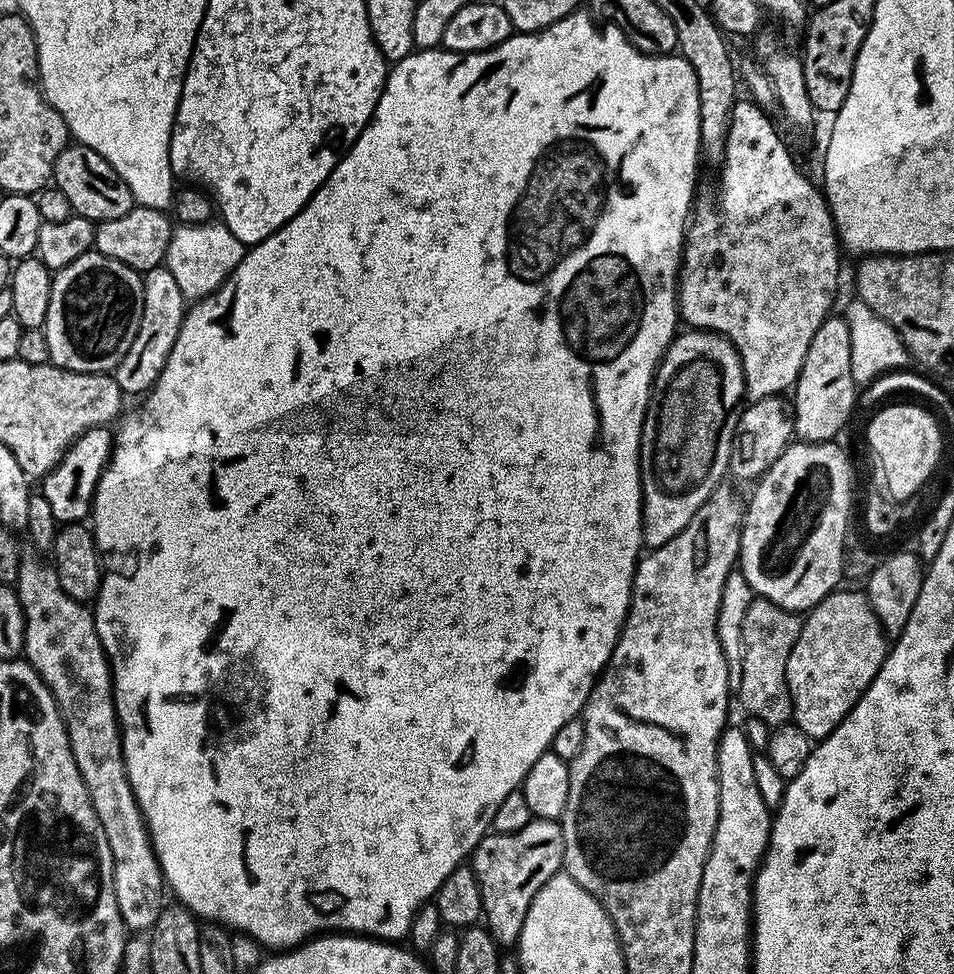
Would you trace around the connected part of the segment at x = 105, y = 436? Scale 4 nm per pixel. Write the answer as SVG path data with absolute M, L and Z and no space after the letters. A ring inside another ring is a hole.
M111 427L87 428L64 452L58 463L42 478L42 495L54 514L57 525L78 524L89 519L98 478L112 455L114 432Z

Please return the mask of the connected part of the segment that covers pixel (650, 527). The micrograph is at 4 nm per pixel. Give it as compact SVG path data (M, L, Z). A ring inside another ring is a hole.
M684 330L672 337L656 367L648 409L640 431L640 495L644 506L642 534L645 549L666 546L670 538L682 534L690 518L694 518L694 514L698 514L698 510L712 497L714 489L725 483L734 430L745 404L740 355L725 336L703 330Z

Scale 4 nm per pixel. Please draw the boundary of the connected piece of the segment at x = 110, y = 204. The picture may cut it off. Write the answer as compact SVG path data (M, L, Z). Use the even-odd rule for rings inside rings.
M79 142L71 143L60 155L52 171L52 180L54 187L66 194L73 213L93 222L122 218L134 207L130 186L122 182L114 166L110 166L110 162L106 162L98 150L87 148Z

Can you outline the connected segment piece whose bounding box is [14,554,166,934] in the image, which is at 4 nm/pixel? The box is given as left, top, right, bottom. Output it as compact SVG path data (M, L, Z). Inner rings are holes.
M21 555L18 566L18 578L15 590L20 599L24 615L24 650L32 668L40 675L42 682L51 690L64 719L68 741L74 754L74 762L78 762L78 770L88 787L94 810L102 822L102 830L106 830L106 842L110 842L110 854L114 866L114 898L118 898L118 910L122 914L122 922L129 933L151 933L158 922L160 912L166 907L166 885L160 873L160 864L152 850L152 842L148 829L144 826L144 818L140 807L132 793L132 787L126 774L124 755L120 745L122 733L116 721L116 707L112 701L112 670L108 663L108 655L104 652L102 642L96 633L96 621L93 613L88 612L81 601L70 598L56 577L56 569L44 564L36 556Z

